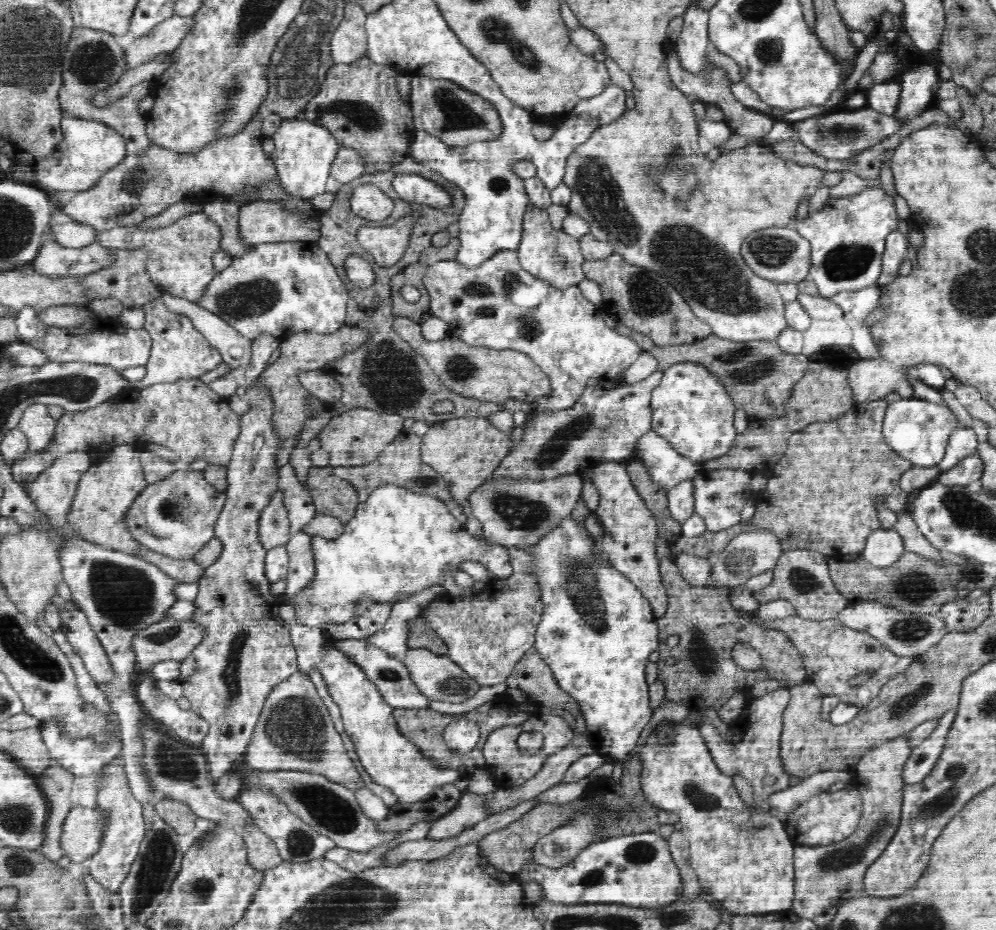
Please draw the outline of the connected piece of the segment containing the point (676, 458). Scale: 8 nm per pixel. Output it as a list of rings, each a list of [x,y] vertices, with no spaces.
[[[653,431],[636,444],[634,455],[630,457],[644,462],[644,469],[648,469],[652,481],[666,493],[676,484],[693,480],[703,470],[701,464],[676,452],[668,440]]]

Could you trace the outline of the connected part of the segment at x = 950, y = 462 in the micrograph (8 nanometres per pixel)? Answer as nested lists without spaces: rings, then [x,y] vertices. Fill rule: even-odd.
[[[959,428],[951,435],[944,459],[937,465],[942,472],[953,470],[966,456],[977,452],[979,443],[974,430]]]

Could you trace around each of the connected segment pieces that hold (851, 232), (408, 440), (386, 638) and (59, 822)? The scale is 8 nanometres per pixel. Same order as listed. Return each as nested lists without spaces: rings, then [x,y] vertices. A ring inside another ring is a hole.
[[[875,188],[842,199],[830,198],[825,207],[809,213],[804,220],[796,219],[793,227],[811,244],[811,267],[807,279],[816,283],[817,294],[831,299],[840,292],[856,292],[866,286],[876,285],[881,274],[887,236],[896,231],[897,226],[898,213],[894,199],[883,189]]]
[[[403,430],[400,435],[391,444],[388,444],[384,451],[380,452],[377,460],[363,466],[338,466],[333,468],[336,477],[348,481],[352,485],[359,496],[359,502],[362,503],[373,489],[384,484],[398,485],[400,488],[411,489],[412,492],[427,493],[428,496],[436,496],[448,505],[448,510],[460,522],[466,522],[466,515],[463,513],[462,507],[449,491],[448,484],[443,477],[436,472],[435,469],[424,464],[421,458],[422,438],[413,434],[409,430]]]
[[[433,585],[416,592],[391,608],[384,628],[380,632],[365,637],[368,643],[381,648],[392,656],[403,656],[410,649],[407,640],[410,636],[410,621],[422,615],[423,608],[436,602],[446,590],[442,585]]]
[[[51,763],[44,772],[36,775],[35,778],[49,808],[45,839],[43,846],[38,850],[48,860],[58,861],[65,855],[63,848],[60,848],[60,837],[64,819],[68,812],[72,810],[70,791],[74,786],[75,776],[63,766]]]

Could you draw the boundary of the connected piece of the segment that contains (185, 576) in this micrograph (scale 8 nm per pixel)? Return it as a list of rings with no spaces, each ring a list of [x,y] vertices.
[[[138,544],[136,556],[142,557],[150,564],[155,564],[158,568],[163,569],[168,576],[174,580],[179,580],[180,583],[190,584],[199,581],[204,574],[204,568],[196,564],[194,559],[176,560],[163,553],[146,549],[140,544]]]

